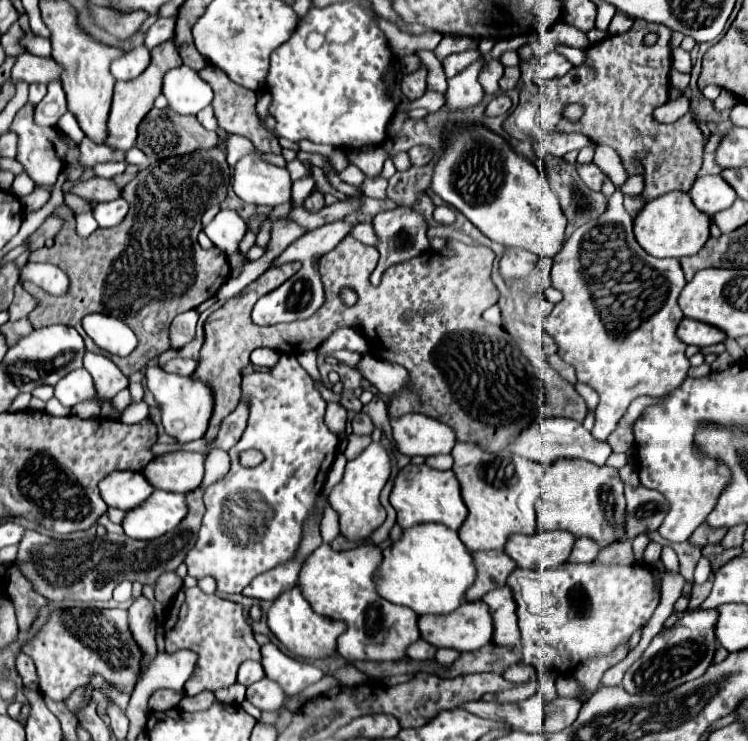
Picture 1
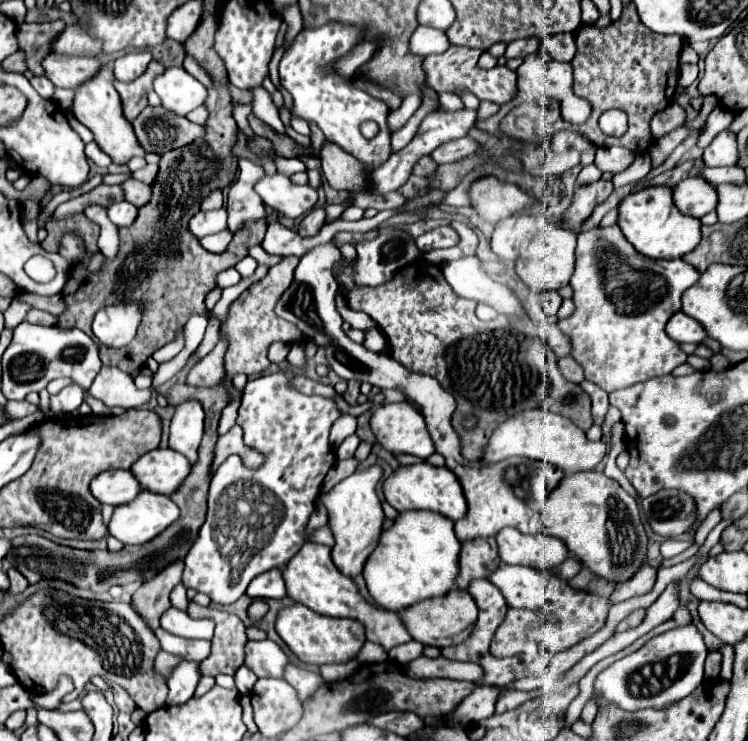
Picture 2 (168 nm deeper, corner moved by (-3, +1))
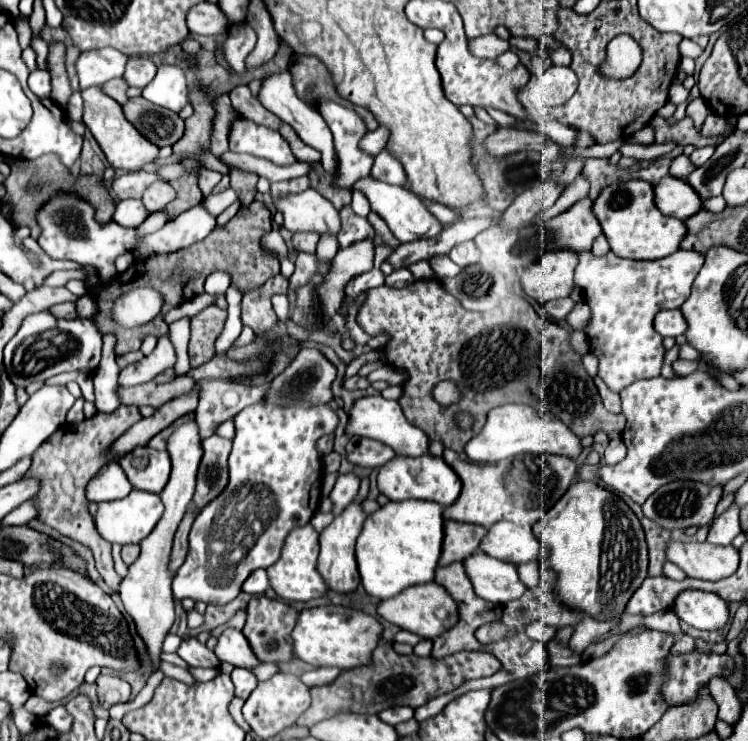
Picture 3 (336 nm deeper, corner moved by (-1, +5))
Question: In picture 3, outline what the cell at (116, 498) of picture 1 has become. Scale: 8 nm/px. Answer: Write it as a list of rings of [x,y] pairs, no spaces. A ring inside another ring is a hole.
[[[108,463],[90,479],[86,487],[88,501],[96,501],[96,503],[124,499],[130,491],[132,491],[132,485],[118,463]]]

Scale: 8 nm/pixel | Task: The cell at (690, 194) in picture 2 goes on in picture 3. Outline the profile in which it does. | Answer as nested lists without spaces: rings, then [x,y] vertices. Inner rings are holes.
[[[666,175],[654,185],[656,207],[670,217],[686,221],[702,209],[702,197],[684,179]]]

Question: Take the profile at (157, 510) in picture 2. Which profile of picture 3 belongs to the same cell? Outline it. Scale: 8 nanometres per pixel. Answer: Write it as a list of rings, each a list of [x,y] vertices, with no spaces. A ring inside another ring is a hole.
[[[134,489],[124,499],[100,503],[98,513],[94,515],[94,523],[106,541],[118,543],[118,545],[128,545],[128,543],[140,543],[140,539],[148,537],[162,515],[164,515],[164,503],[162,503],[160,495]]]

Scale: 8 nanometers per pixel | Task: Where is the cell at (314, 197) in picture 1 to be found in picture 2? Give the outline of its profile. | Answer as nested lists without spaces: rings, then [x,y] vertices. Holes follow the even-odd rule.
[[[322,207],[312,209],[312,211],[302,219],[302,223],[300,223],[300,227],[298,227],[298,233],[300,233],[302,237],[314,237],[314,235],[318,235],[318,231],[320,231],[322,225],[324,225],[324,219],[326,219],[326,213],[324,213]]]

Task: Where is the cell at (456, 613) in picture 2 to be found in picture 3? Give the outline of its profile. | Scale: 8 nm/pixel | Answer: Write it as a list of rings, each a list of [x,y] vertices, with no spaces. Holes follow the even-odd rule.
[[[428,583],[428,587],[408,587],[404,595],[396,595],[396,599],[386,599],[378,605],[378,613],[398,625],[400,629],[412,631],[422,639],[434,639],[442,633],[446,633],[452,625],[458,623],[458,603],[454,597],[438,583]]]

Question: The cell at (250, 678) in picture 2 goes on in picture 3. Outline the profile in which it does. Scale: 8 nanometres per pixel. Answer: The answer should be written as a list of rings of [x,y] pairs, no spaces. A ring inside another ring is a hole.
[[[234,667],[232,681],[234,681],[234,687],[236,687],[236,697],[242,697],[242,699],[248,699],[250,693],[258,685],[256,675],[250,669],[242,669],[242,667]]]

